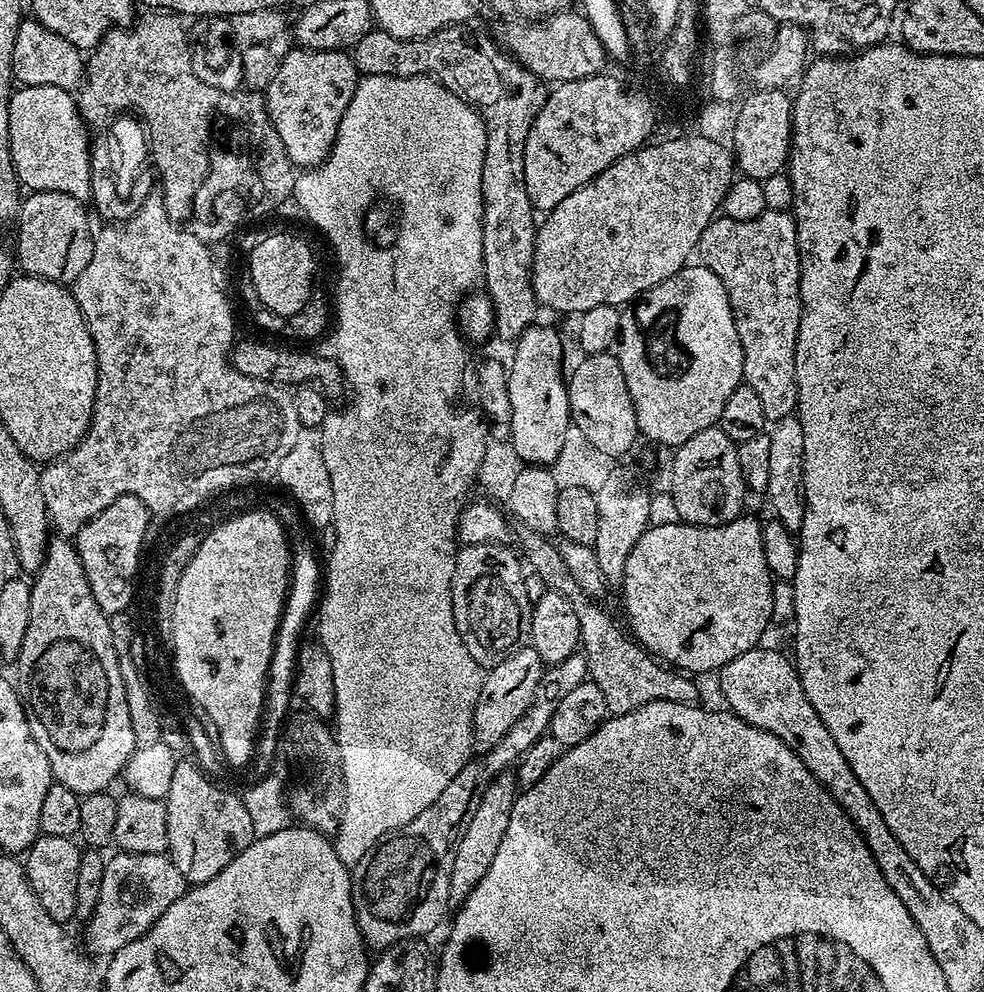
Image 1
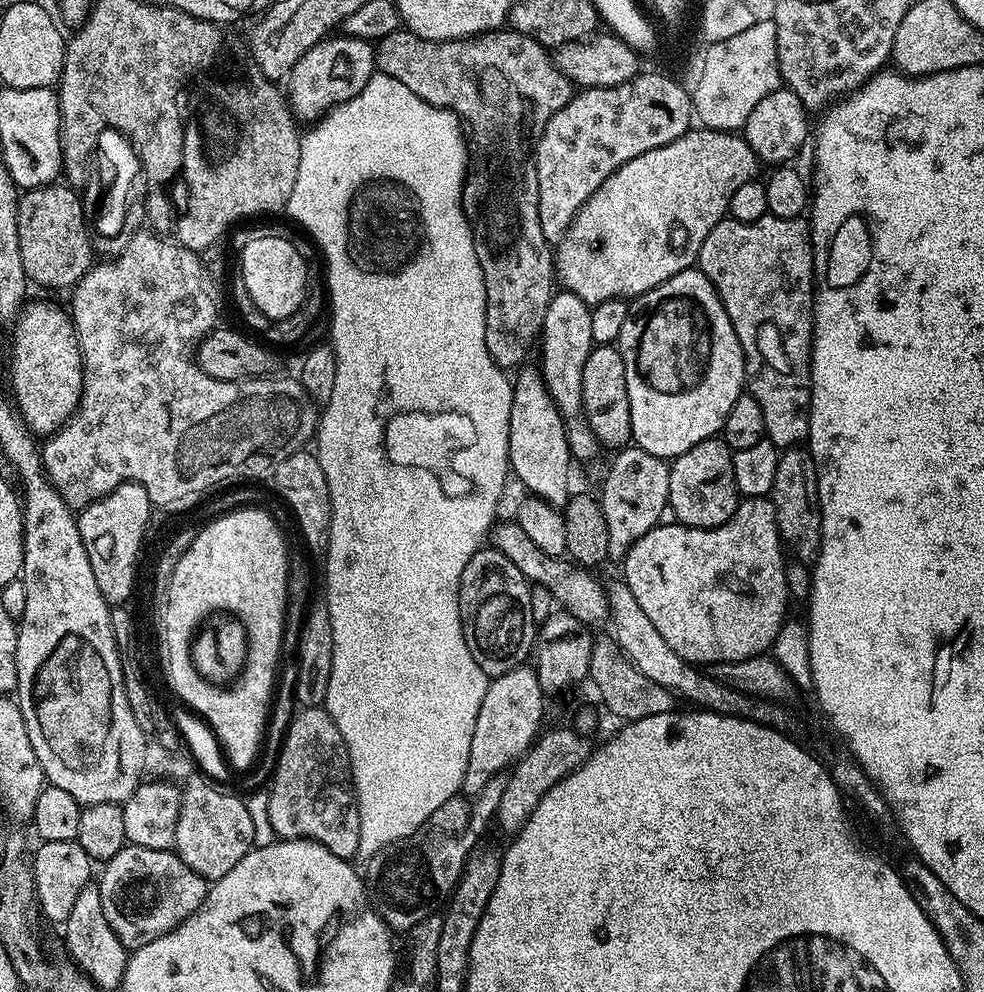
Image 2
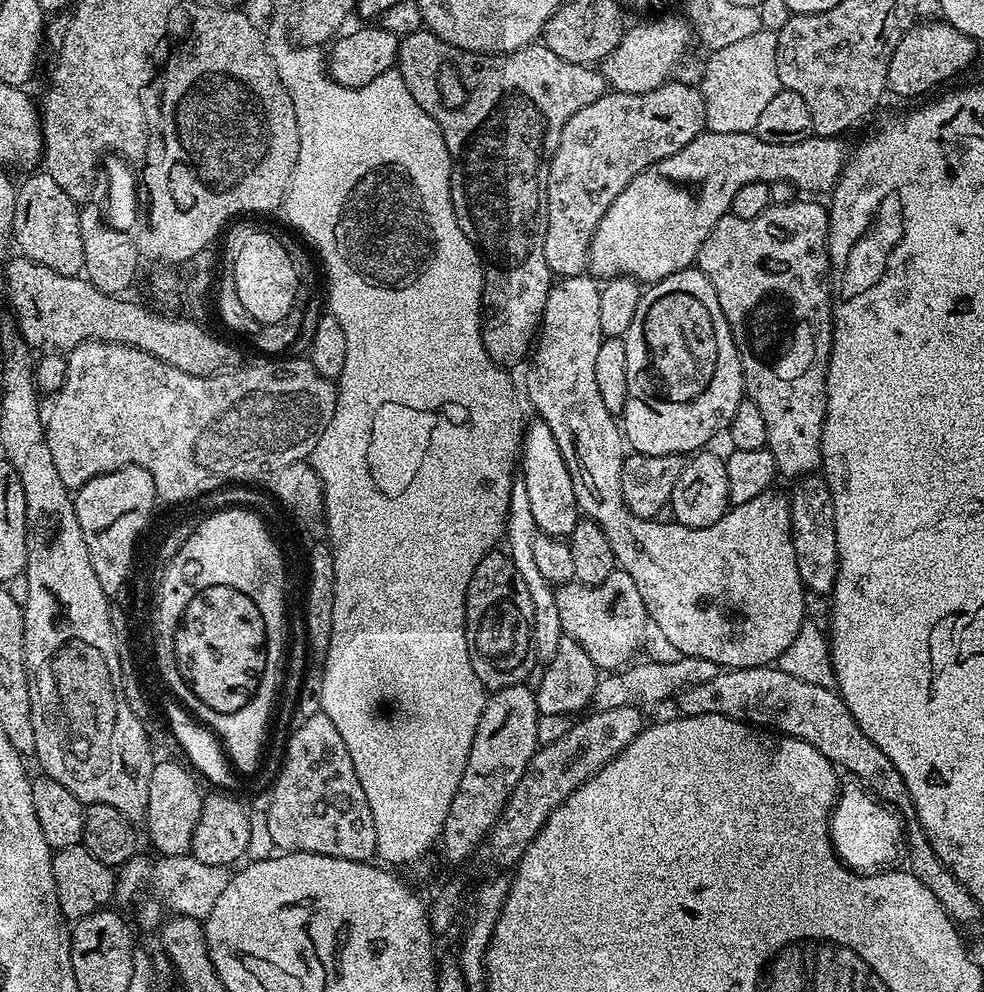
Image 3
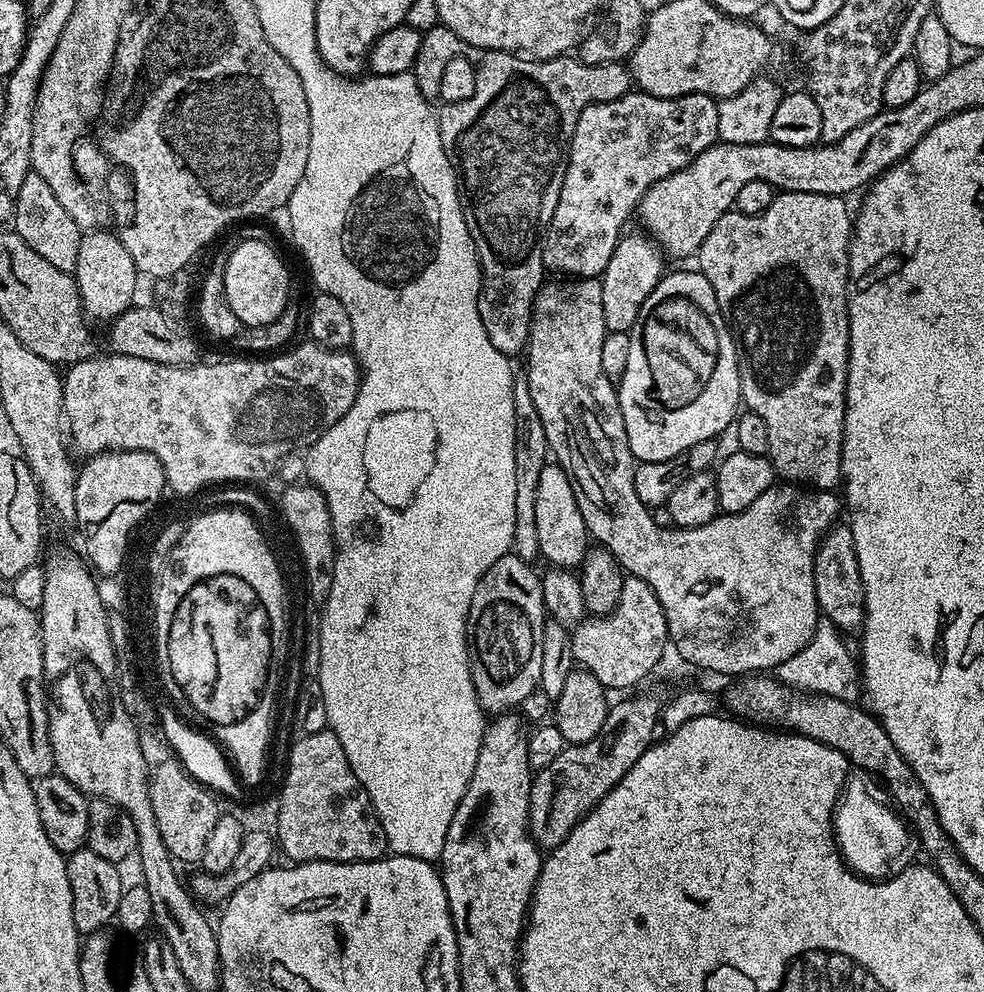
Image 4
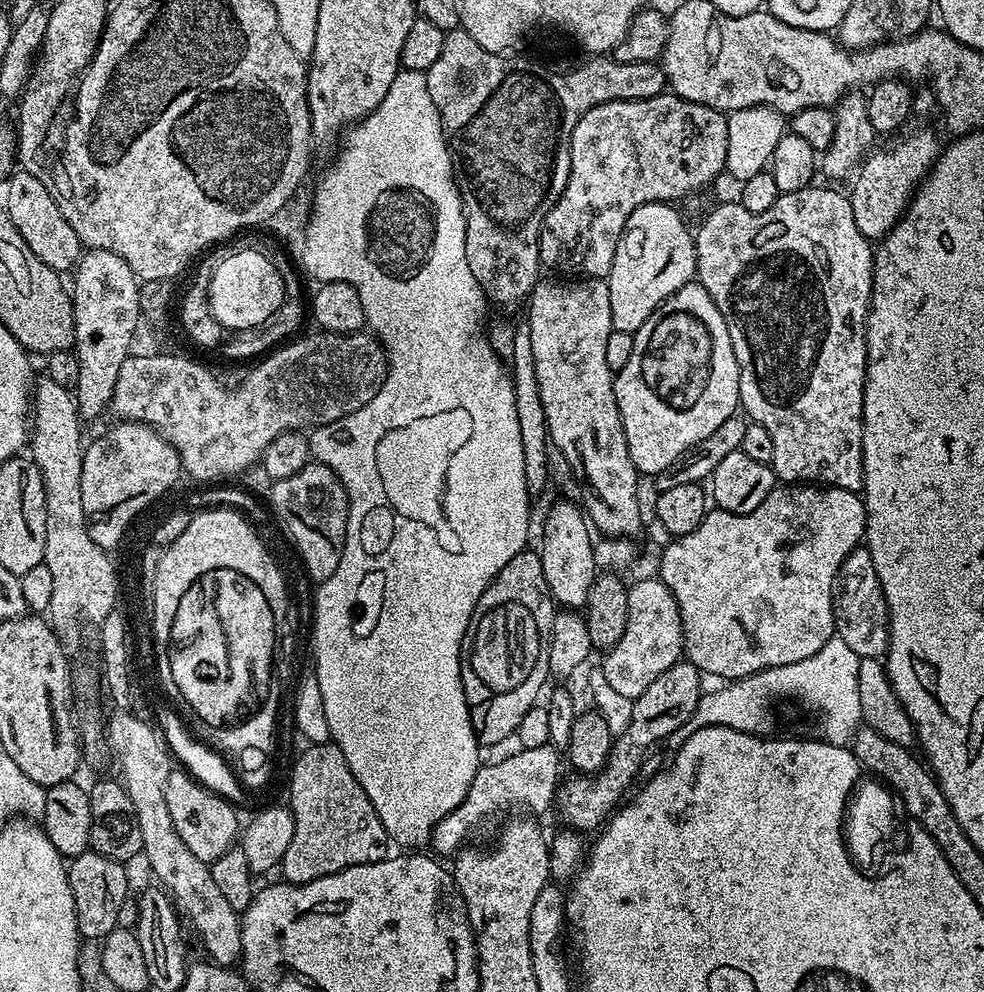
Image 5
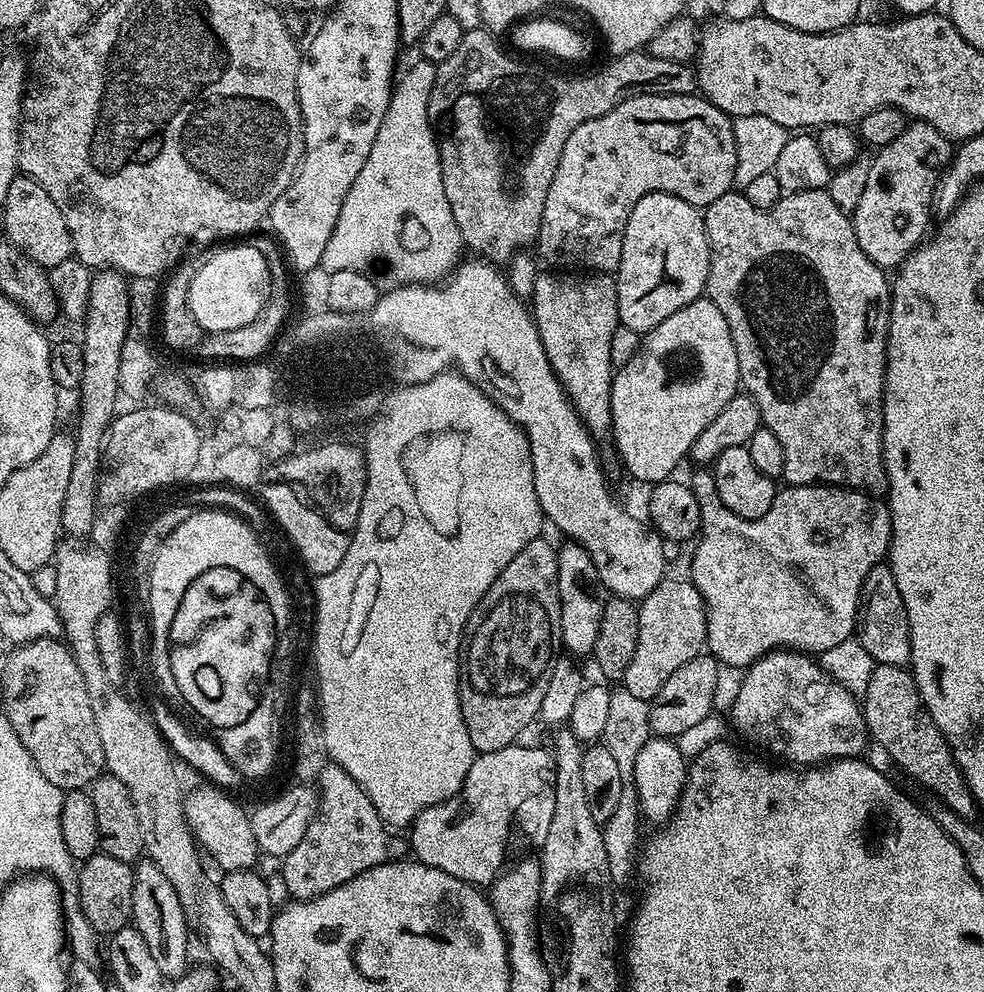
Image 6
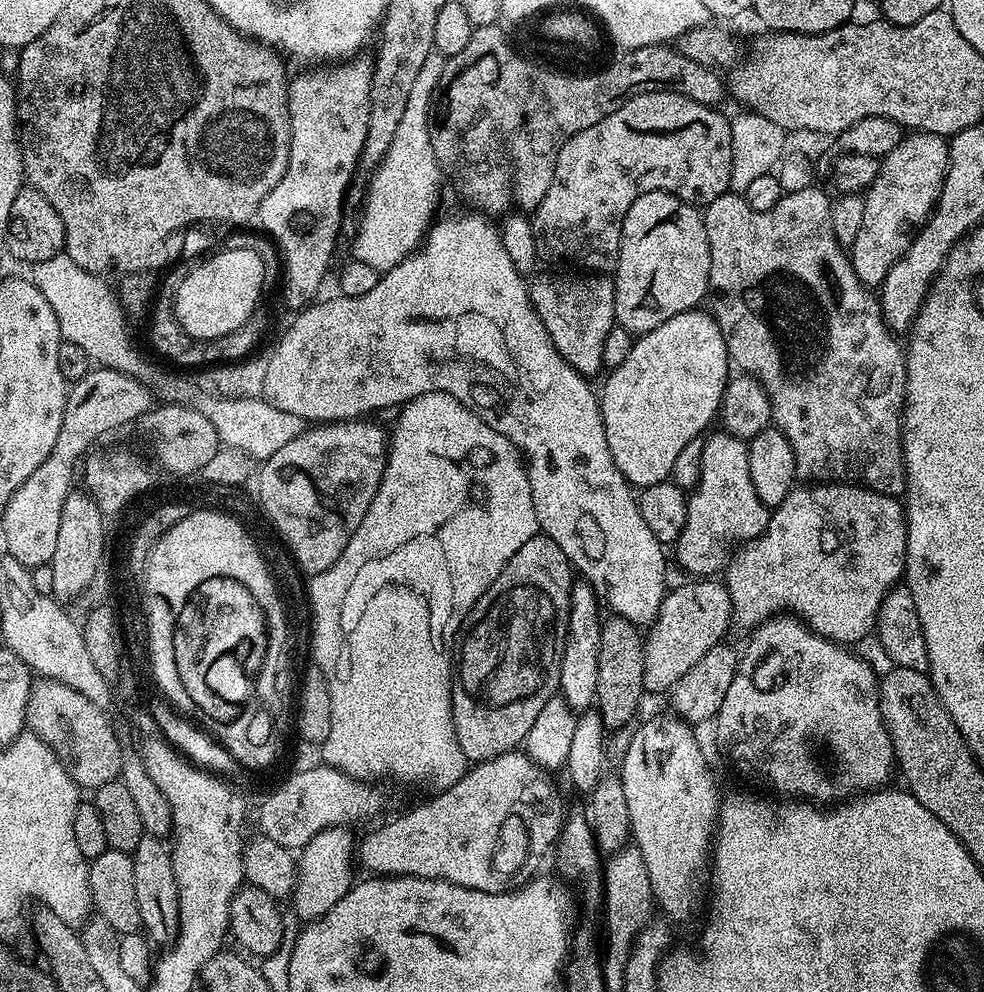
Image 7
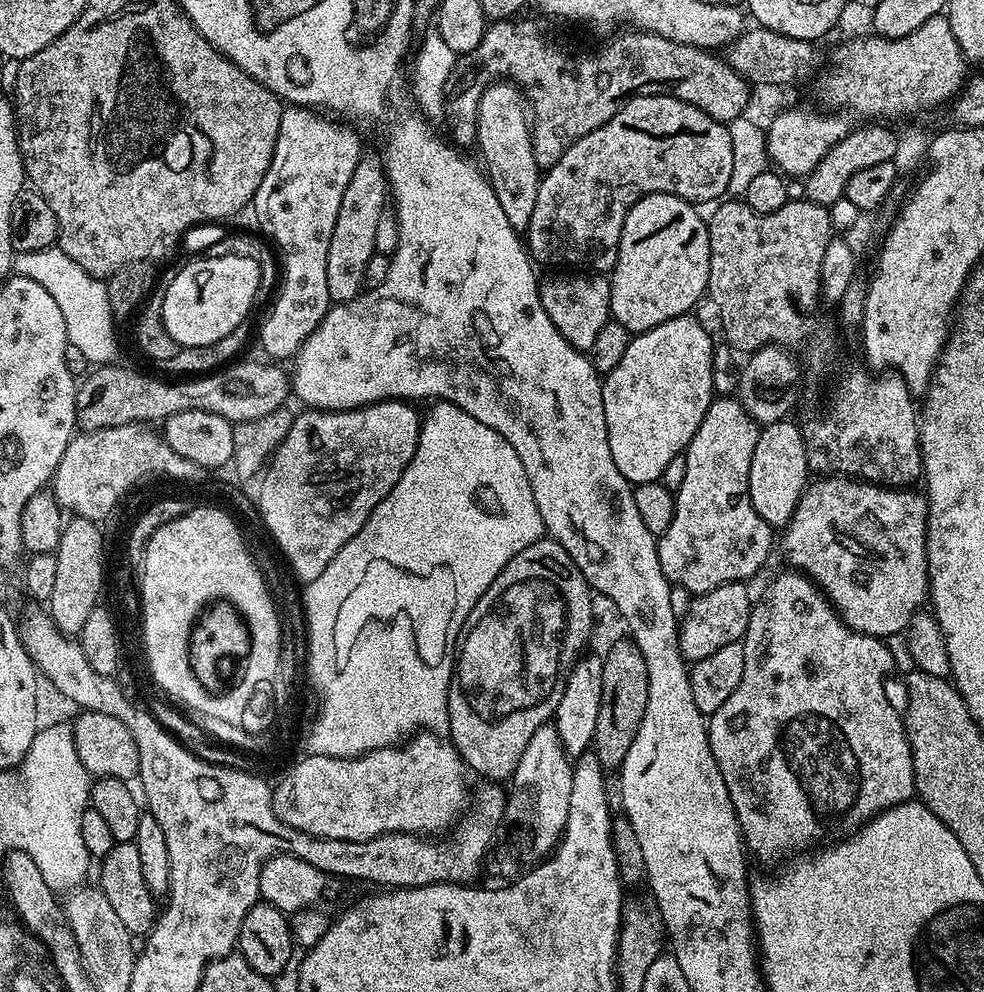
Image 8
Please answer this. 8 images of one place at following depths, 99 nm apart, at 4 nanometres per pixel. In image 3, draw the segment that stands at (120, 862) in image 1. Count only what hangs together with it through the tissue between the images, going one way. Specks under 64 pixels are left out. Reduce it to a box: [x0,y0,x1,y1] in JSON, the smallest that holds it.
[115,854,233,930]

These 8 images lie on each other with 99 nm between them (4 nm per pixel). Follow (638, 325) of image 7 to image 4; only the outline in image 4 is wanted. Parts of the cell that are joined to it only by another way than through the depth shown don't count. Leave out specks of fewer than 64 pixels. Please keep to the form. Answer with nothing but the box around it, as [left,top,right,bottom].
[599,235,666,332]

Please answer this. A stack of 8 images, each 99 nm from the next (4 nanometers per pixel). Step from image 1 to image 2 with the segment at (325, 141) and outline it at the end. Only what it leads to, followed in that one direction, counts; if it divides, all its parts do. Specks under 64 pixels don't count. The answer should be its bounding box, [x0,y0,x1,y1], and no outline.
[286,34,377,119]

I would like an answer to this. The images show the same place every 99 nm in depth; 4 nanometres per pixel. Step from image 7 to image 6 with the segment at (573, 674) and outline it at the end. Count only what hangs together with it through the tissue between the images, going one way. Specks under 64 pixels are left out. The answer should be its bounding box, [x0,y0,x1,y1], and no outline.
[557,542,606,657]

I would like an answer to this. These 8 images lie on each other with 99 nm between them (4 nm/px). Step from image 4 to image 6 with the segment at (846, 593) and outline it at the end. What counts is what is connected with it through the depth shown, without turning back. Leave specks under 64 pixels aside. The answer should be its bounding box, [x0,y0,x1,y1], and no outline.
[858,566,912,666]

